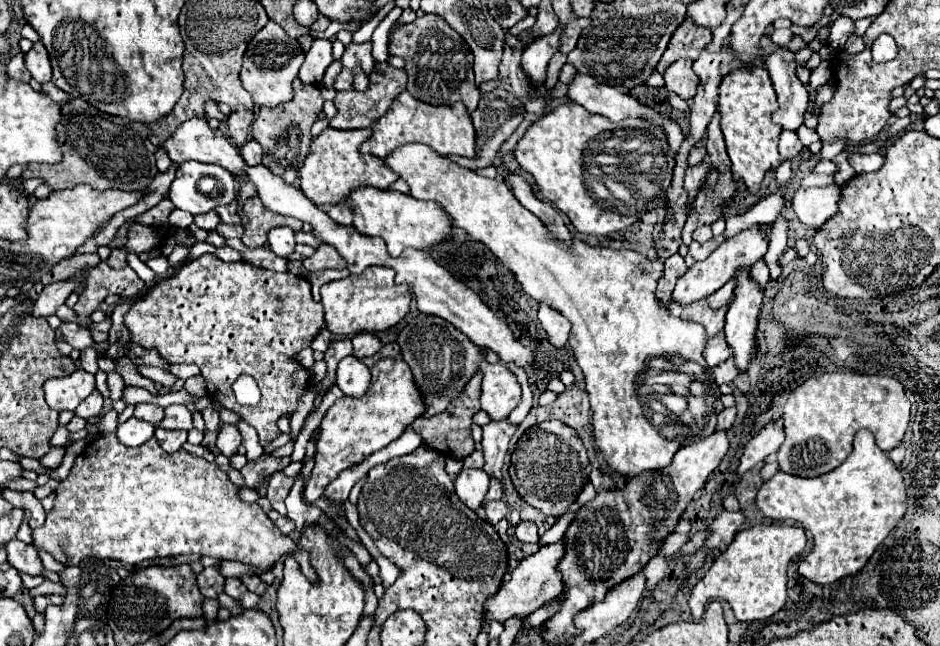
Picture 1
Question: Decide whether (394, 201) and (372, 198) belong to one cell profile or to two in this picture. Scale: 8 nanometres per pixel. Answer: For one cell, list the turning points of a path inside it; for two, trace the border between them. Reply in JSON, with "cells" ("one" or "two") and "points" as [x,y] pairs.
{"cells":"one","points":[[383,204]]}

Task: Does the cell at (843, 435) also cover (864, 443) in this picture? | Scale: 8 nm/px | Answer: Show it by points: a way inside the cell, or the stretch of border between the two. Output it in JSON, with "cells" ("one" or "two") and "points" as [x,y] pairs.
{"cells":"two","points":[[780,470],[791,475],[808,478],[833,471],[852,453],[855,435],[861,429],[871,431],[879,449],[888,452]]}

